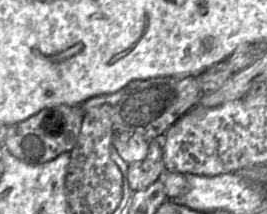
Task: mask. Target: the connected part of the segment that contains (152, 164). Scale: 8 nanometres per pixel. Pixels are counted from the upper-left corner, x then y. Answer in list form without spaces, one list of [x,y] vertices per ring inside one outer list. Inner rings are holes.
[[[162,139],[149,140],[146,158],[143,161],[129,164],[128,183],[134,192],[145,190],[157,180],[162,180],[166,172],[163,162]]]

